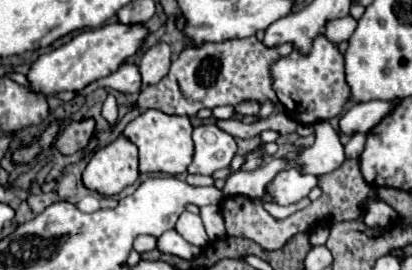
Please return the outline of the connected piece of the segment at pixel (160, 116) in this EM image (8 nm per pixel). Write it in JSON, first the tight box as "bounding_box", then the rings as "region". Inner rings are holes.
{"bounding_box":[125,110,193,176],"region":[[[145,110],[125,128],[125,138],[129,138],[139,148],[139,172],[153,174],[163,172],[179,176],[187,172],[187,166],[193,158],[193,140],[191,140],[191,122],[187,116],[169,116],[161,110]]]}

